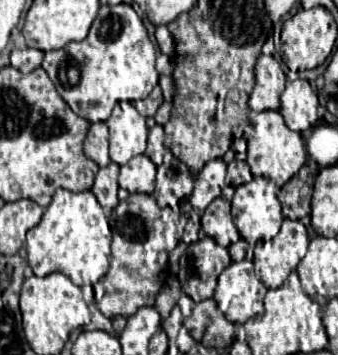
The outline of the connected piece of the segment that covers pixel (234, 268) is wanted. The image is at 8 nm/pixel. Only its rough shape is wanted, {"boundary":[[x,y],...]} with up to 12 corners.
{"boundary":[[251,261],[231,263],[213,299],[233,323],[263,313]]}

